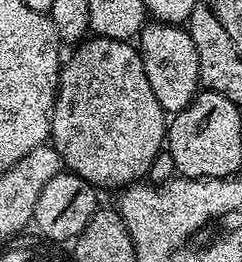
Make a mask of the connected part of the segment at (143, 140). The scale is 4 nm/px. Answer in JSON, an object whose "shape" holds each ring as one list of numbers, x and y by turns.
{"shape":[[89,36,74,50,77,51,73,59,70,62,68,59,62,65,61,78,57,81,51,145,57,149,62,163,72,173,87,180,95,188,124,188,140,183,148,175,155,156,162,153,167,142,167,115,159,100,155,100,155,92,151,92,140,49,132,41,120,42,114,38]]}

